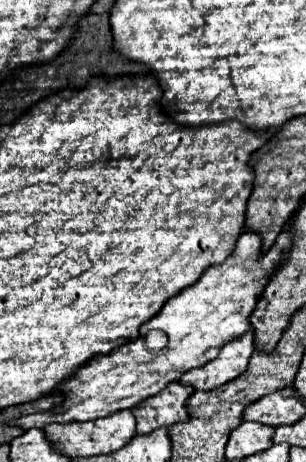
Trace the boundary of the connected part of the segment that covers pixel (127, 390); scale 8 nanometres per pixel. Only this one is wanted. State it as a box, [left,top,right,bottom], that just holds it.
[18,229,290,429]

